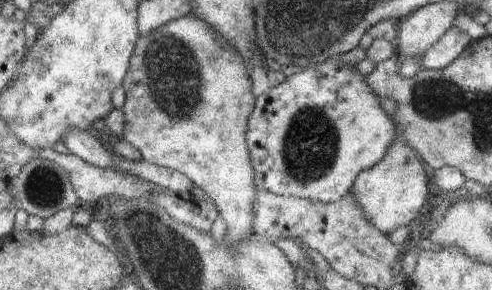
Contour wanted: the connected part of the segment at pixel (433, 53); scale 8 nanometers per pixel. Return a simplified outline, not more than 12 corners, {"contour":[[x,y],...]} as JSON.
{"contour":[[452,26],[424,55],[422,69],[452,63],[472,41]]}

